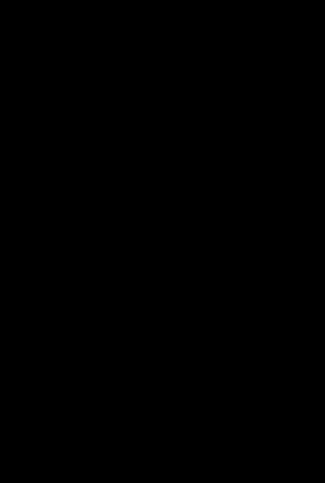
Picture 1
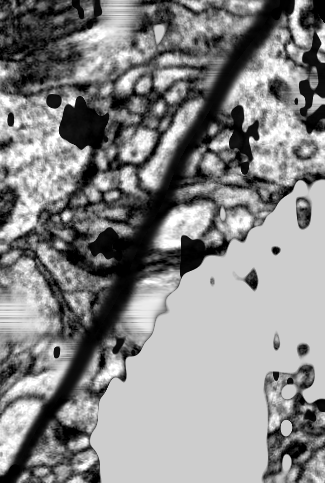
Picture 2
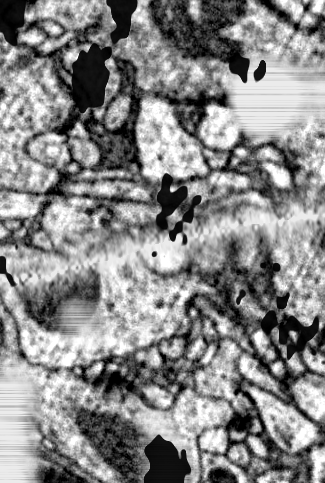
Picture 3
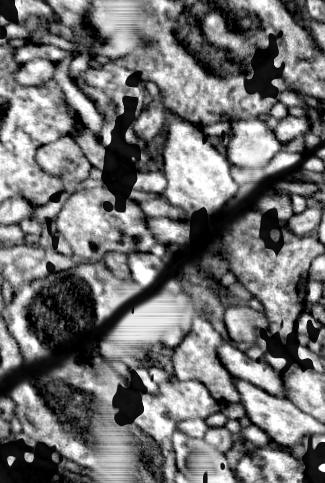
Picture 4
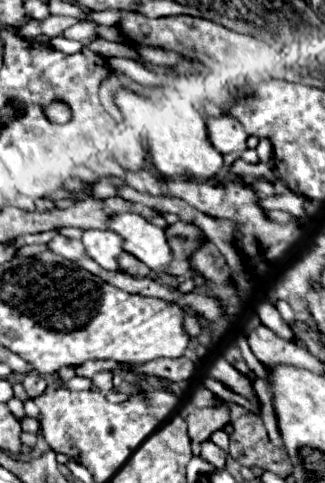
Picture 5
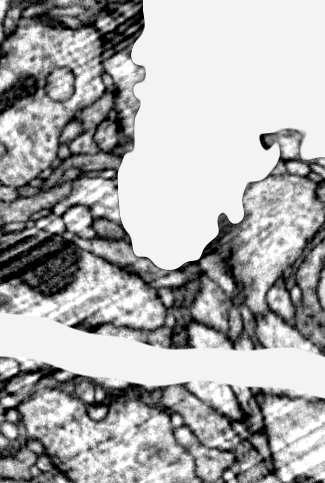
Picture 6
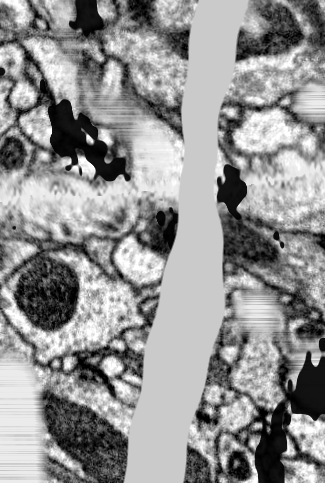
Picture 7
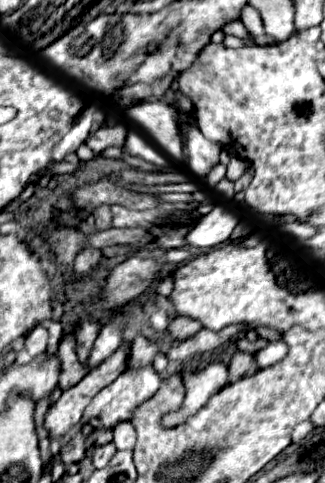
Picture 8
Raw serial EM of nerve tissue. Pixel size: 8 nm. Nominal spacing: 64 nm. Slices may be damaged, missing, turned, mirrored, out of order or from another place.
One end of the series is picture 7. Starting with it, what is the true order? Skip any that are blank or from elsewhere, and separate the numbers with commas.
7, 4, 3, 8, 2, 5, 6

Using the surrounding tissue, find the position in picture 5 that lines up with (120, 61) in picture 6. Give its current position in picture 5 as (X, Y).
(121, 88)

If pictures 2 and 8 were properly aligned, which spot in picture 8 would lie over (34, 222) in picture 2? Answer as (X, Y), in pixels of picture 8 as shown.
(18, 190)

